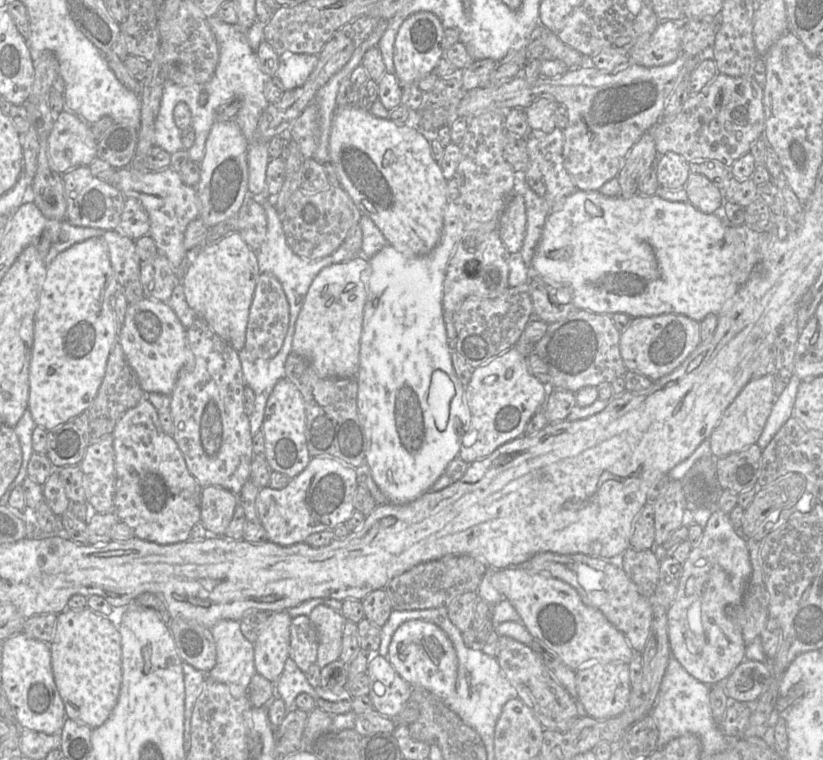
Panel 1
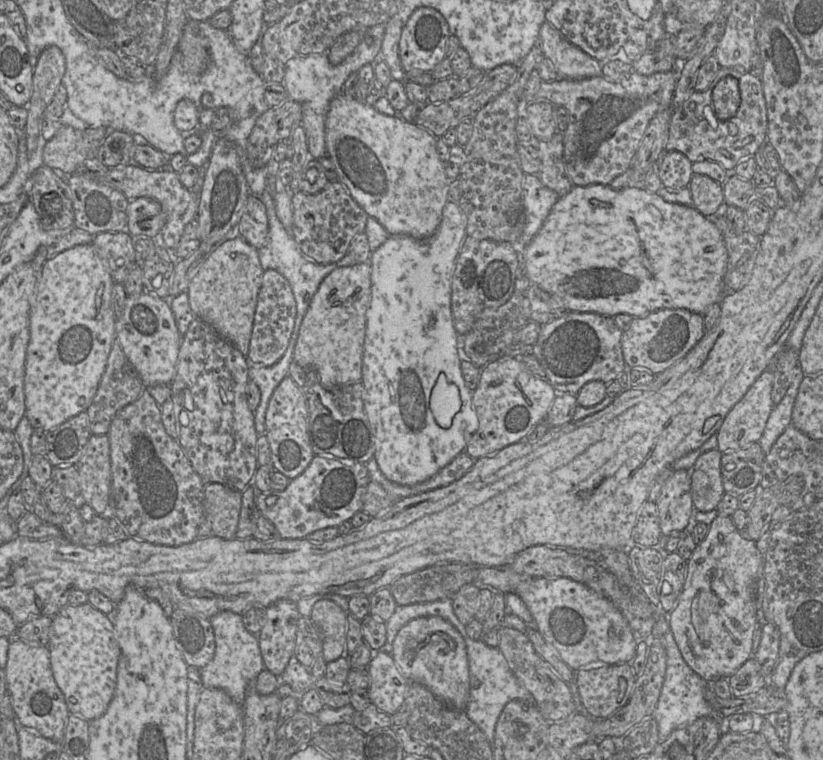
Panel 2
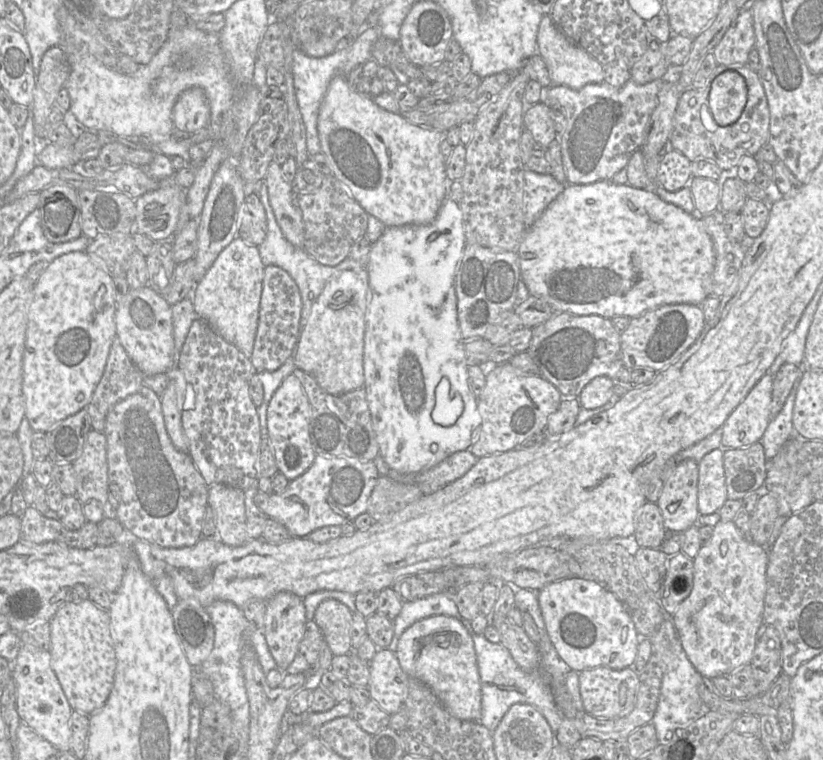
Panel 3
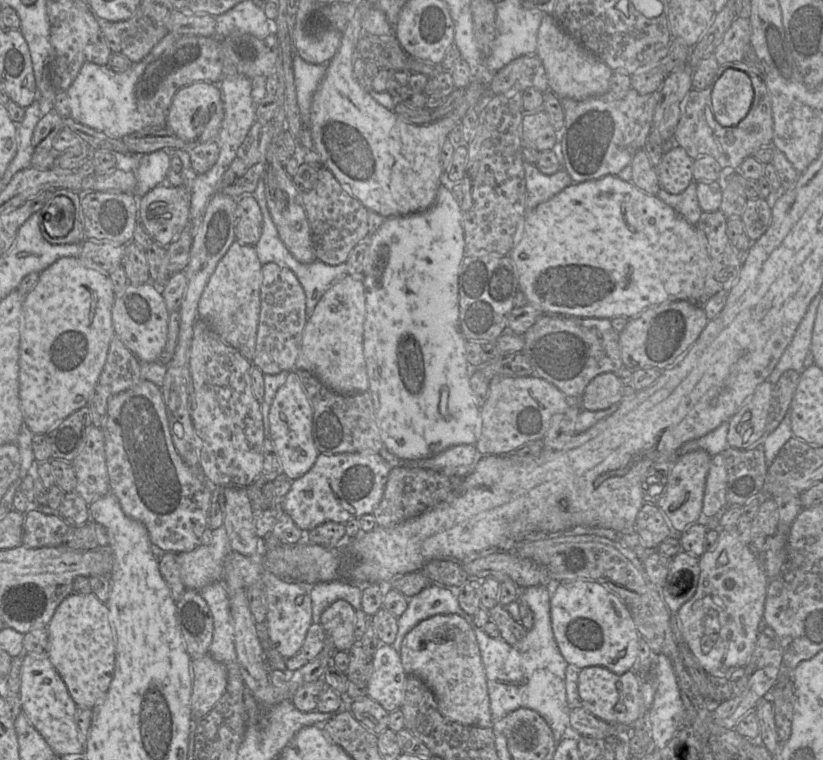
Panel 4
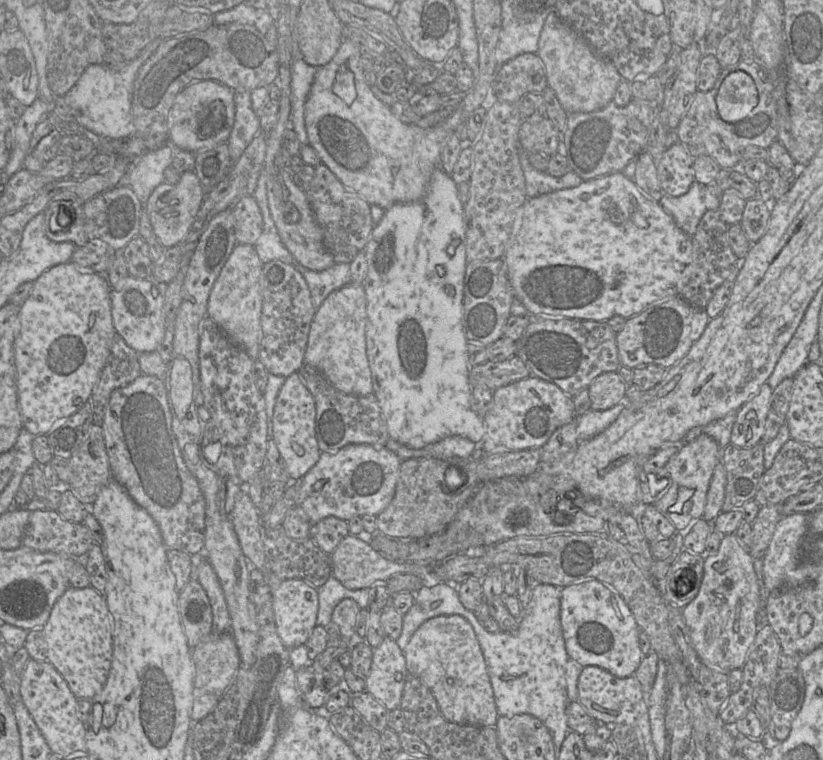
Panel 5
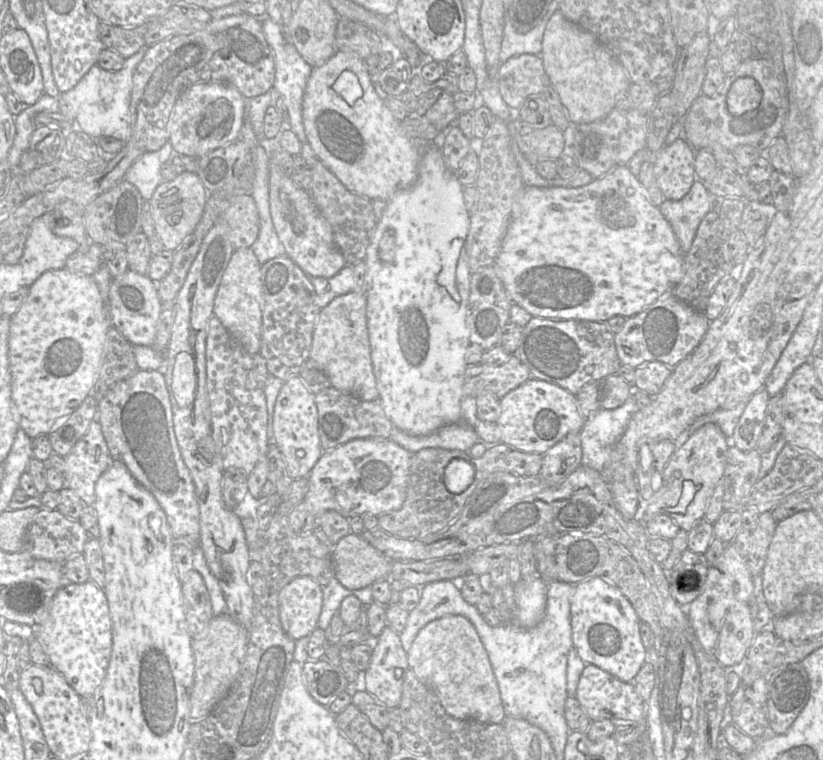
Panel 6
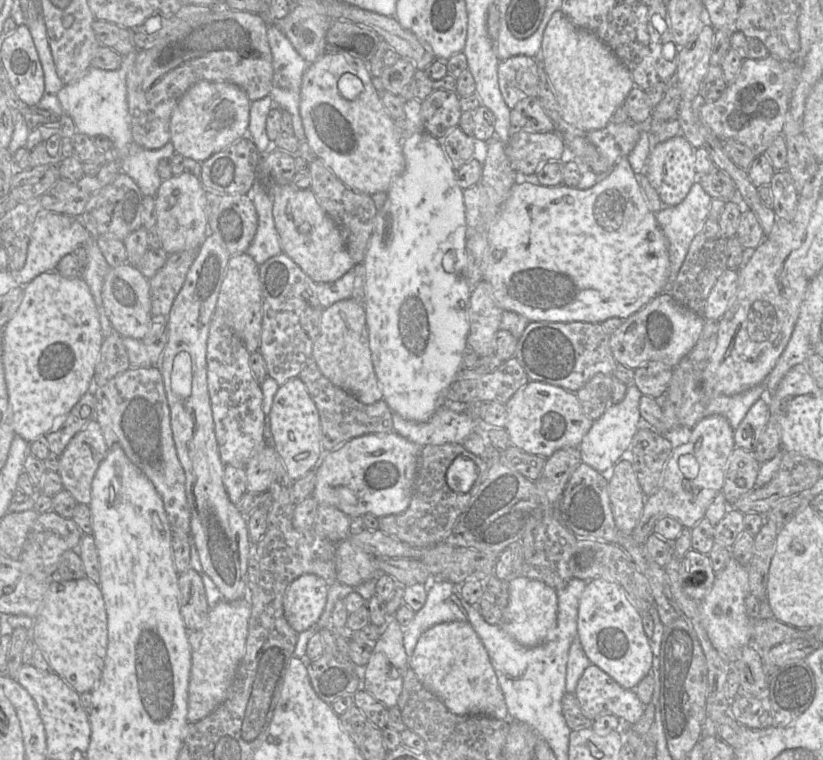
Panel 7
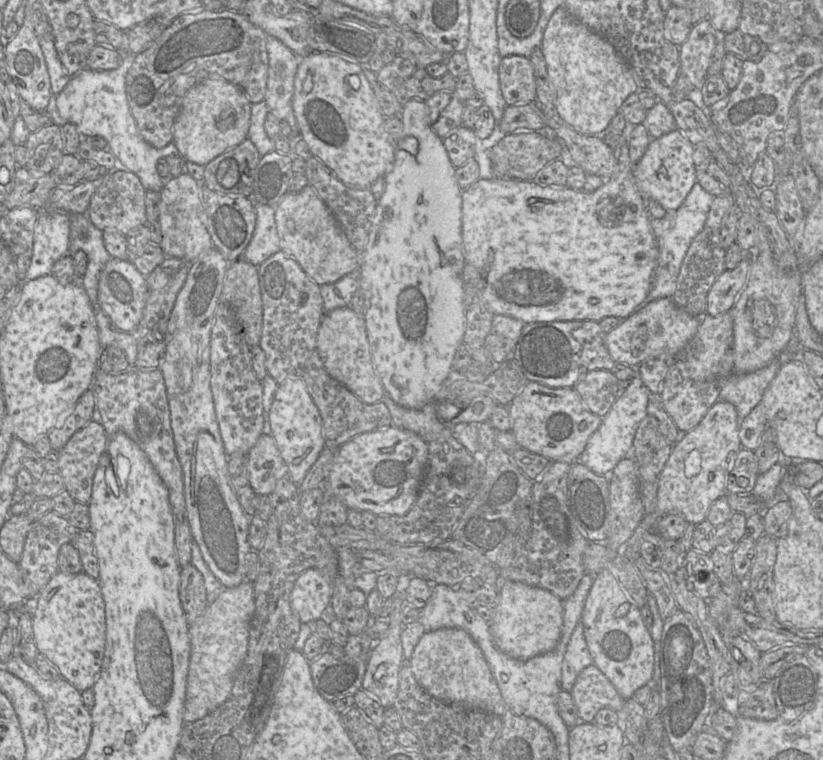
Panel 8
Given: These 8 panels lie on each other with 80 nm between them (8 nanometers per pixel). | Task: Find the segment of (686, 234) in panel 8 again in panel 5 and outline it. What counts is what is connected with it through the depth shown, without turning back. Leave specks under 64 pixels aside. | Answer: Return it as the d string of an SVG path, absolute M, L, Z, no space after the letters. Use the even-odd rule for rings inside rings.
M694 181L685 194L678 197L664 194L659 201L676 225L690 237L696 233L697 226L707 211L703 198L704 186L706 185Z

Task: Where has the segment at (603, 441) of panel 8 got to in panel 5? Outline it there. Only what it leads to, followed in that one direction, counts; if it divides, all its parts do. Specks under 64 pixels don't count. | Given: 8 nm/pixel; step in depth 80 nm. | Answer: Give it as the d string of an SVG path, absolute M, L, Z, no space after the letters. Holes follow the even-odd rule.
M626 401L620 402L607 410L589 409L577 418L576 433L580 441L588 440L608 428L628 406Z

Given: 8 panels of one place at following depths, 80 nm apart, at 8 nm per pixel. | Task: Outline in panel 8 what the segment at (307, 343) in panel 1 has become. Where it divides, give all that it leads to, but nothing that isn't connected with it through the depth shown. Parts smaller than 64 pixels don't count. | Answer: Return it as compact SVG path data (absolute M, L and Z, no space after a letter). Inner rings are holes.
M350 306L336 308L331 312L325 313L317 334L316 350L328 374L343 384L361 401L366 404L374 404L382 401L386 392L373 364L364 316L357 314Z

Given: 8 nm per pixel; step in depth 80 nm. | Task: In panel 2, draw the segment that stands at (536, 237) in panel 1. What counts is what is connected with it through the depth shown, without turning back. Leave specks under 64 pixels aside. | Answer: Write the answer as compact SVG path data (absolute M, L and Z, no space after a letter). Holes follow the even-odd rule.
M524 174L523 212L524 227L516 246L524 249L541 229L553 206L559 200L558 194L546 187L535 174Z

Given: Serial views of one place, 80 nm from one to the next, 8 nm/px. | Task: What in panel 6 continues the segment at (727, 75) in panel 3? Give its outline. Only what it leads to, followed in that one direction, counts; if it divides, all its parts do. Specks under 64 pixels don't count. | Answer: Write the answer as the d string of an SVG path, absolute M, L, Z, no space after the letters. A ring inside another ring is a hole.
M748 76L740 77L729 88L726 96L727 109L733 116L742 116L757 109L761 99L761 88L757 81Z

